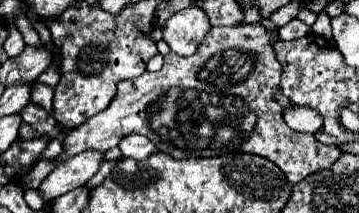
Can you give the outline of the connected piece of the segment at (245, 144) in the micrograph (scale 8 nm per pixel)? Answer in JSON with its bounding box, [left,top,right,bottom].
[57,24,343,184]

